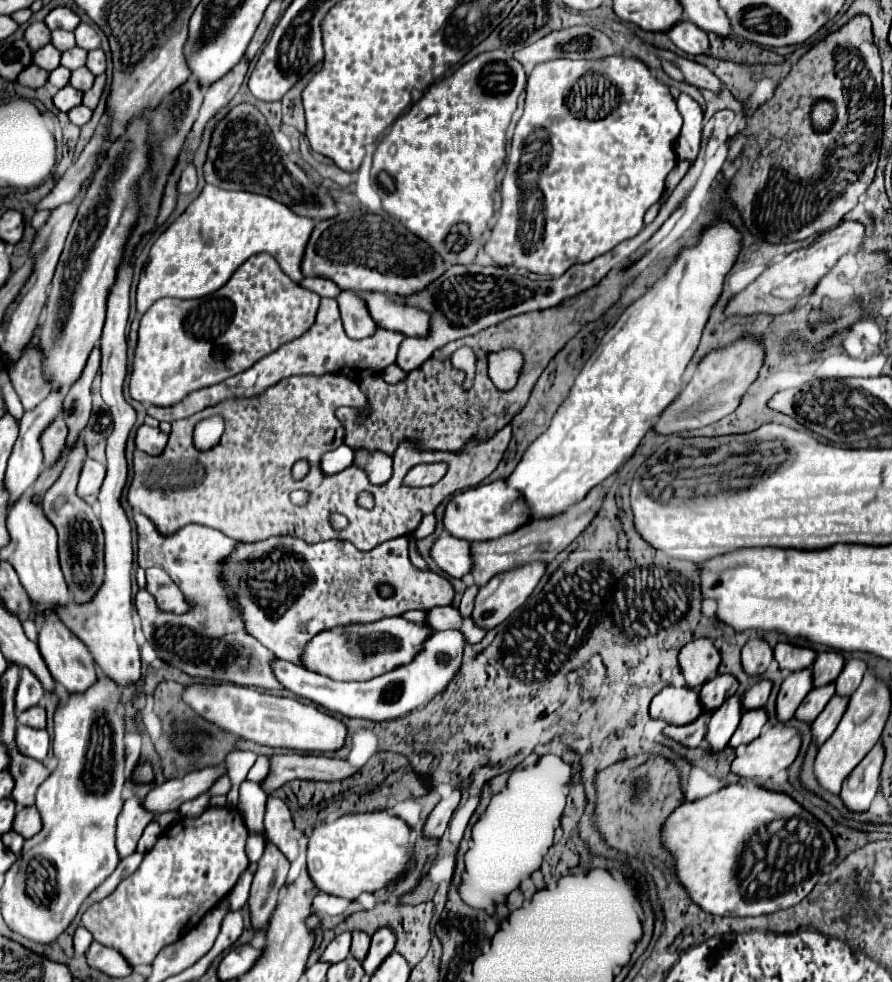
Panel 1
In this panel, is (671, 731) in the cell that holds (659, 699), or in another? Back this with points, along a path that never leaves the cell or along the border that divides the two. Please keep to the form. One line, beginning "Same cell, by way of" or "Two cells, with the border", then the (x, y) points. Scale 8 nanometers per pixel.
Two cells, with the border (668, 724), (684, 725), (687, 723), (691, 723), (691, 721), (697, 719), (697, 717), (699, 717), (699, 715), (701, 715), (701, 713), (704, 710)

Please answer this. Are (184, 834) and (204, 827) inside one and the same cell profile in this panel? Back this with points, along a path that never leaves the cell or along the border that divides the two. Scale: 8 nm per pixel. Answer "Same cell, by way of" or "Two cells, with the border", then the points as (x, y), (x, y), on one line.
Same cell, by way of (201, 845)

